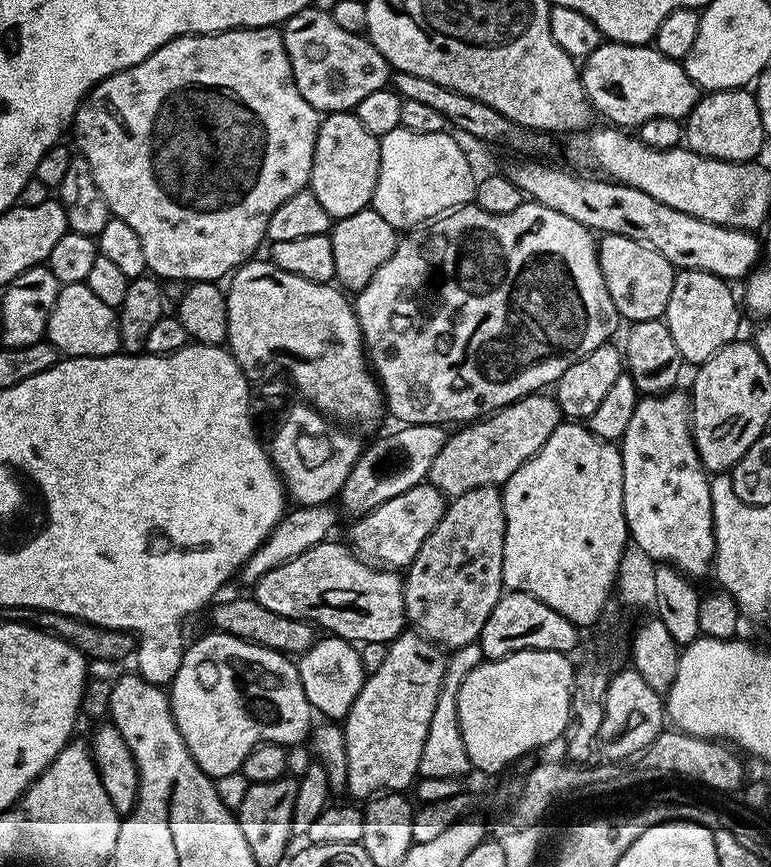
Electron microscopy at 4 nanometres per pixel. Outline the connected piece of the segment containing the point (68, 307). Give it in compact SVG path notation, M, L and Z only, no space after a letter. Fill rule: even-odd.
M87 283L63 285L54 302L54 310L50 310L46 339L49 344L56 347L57 353L69 356L115 356L121 351L118 322L116 321L117 309L106 306L94 295Z

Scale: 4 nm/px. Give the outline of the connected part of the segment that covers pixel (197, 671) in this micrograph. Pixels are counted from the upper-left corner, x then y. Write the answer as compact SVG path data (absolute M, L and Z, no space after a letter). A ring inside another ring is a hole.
M209 631L209 636L200 636L192 645L183 649L184 657L182 666L178 666L178 674L172 679L170 685L170 703L172 706L172 717L182 734L182 738L188 747L188 753L194 758L194 762L206 775L213 778L234 774L241 771L244 766L244 759L250 755L257 744L283 744L285 746L299 745L307 741L310 736L310 729L313 727L314 705L309 696L302 690L300 681L300 670L295 663L292 664L287 655L283 652L275 652L269 648L263 648L260 644L254 644L251 640L240 640L237 636L231 636L225 632Z

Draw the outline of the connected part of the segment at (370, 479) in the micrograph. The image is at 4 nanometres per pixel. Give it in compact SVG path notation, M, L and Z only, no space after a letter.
M406 424L397 429L397 432L374 441L369 448L367 445L358 462L354 462L338 497L339 507L342 512L344 507L348 518L365 516L370 510L382 506L382 502L390 502L390 498L398 498L398 494L406 494L406 490L427 481L430 462L438 458L438 450L444 445L445 429L438 424Z

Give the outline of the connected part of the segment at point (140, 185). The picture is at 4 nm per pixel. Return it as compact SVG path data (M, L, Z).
M275 27L235 28L229 32L211 32L210 34L202 34L201 36L179 36L170 42L166 42L158 50L154 50L154 54L150 54L150 58L138 62L138 66L130 66L126 70L118 70L114 74L107 76L102 82L95 84L94 87L88 91L88 95L80 101L80 105L76 111L74 132L76 128L77 145L75 144L75 147L78 149L79 155L84 156L86 162L90 162L92 177L98 186L98 190L102 190L102 198L106 198L109 213L111 213L112 216L122 218L122 222L126 222L130 225L130 227L138 233L138 238L142 238L142 251L146 253L146 262L148 263L149 273L163 278L165 281L184 280L183 282L195 282L198 280L210 280L213 282L220 282L223 281L222 278L224 275L225 279L229 274L235 272L240 265L248 263L249 260L257 255L256 247L262 242L265 243L266 240L270 214L274 214L274 210L278 210L278 206L282 206L282 202L286 202L286 198L294 198L294 194L303 192L309 187L312 179L312 155L314 154L314 146L316 145L316 139L318 138L321 119L321 113L317 112L314 106L310 106L310 102L306 102L306 98L302 98L302 94L294 82L294 74L292 73L292 67L290 66L290 58L286 54L283 35L281 35Z

